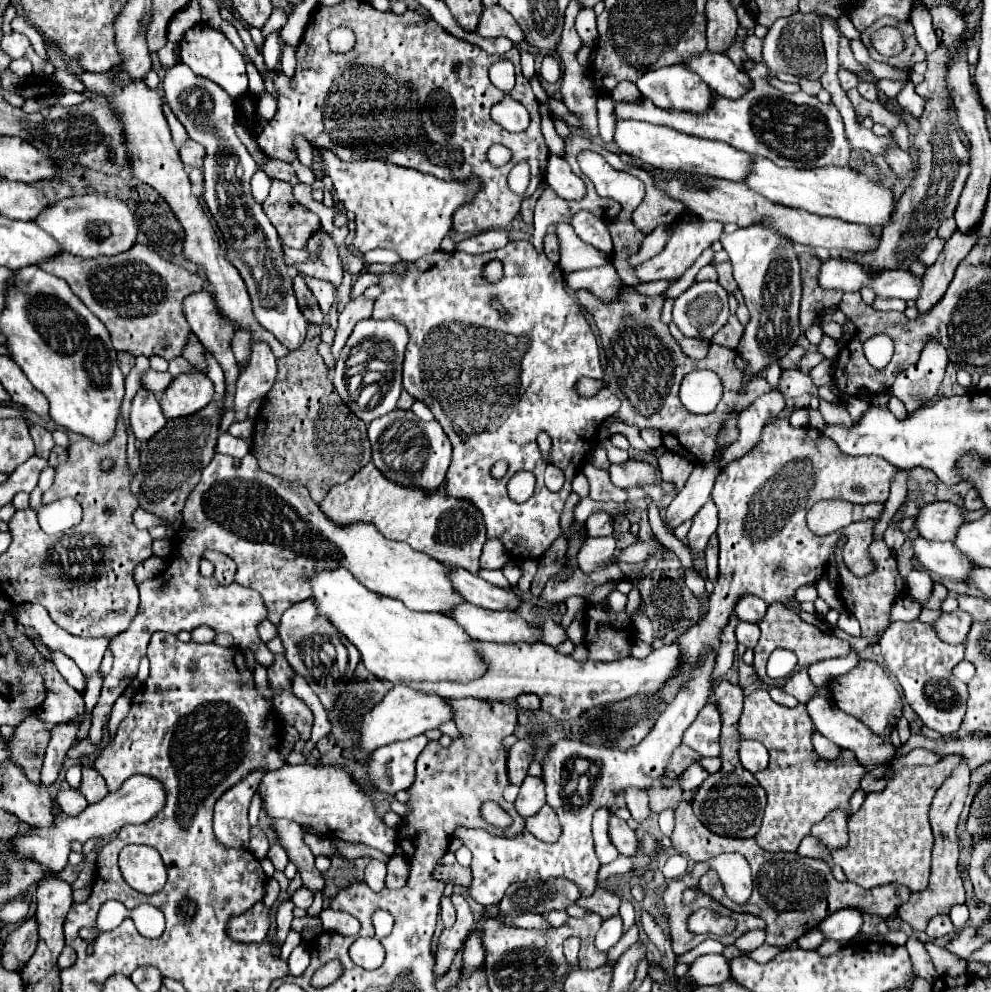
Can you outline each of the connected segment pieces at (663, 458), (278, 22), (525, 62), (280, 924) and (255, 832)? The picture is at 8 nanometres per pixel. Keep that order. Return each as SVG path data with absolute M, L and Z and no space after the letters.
M654 451L654 457L658 461L662 479L664 481L672 481L676 485L676 489L682 489L686 479L690 477L694 465L688 459L680 457L680 455L672 453L672 451L664 451L660 457L658 457L658 451Z
M274 9L268 23L262 27L262 37L266 39L272 31L280 31L286 25L286 13L282 9Z
M522 51L522 75L526 77L526 81L530 81L536 75L534 57L530 53L526 53L526 51Z
M286 899L280 907L278 907L278 913L276 913L276 933L274 933L274 941L280 943L286 939L288 931L290 931L290 923L292 923L292 911L294 911L294 903L292 899Z
M254 825L252 827L252 839L250 839L250 851L258 857L258 859L264 859L266 857L266 853L268 853L268 847L270 847L270 843L268 843L268 839L266 839L266 833L258 827L258 825Z

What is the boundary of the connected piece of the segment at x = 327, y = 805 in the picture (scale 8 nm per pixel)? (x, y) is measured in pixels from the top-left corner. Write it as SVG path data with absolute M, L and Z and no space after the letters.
M284 763L276 771L268 771L258 787L262 801L266 803L266 813L272 819L286 817L296 823L308 823L322 833L338 837L348 843L364 843L392 855L396 847L396 831L386 827L382 817L376 813L372 799L356 783L356 779L338 767L324 767L320 763L290 765Z

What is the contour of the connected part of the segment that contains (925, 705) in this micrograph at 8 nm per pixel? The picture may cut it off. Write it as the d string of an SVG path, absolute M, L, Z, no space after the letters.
M896 621L884 631L880 649L886 669L896 675L904 689L906 701L918 713L922 723L938 731L942 737L956 733L966 713L968 685L952 679L952 669L964 659L964 645L942 643L938 635L934 635L930 623Z

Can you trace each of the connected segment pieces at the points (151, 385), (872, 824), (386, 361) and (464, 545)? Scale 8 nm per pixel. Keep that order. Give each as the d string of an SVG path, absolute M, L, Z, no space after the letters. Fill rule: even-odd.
M148 369L144 375L142 375L142 387L152 391L152 393L164 393L166 387L170 385L174 377L170 373L158 373L154 369Z
M946 755L934 767L906 767L888 781L886 791L866 795L862 807L848 819L848 847L832 853L832 861L844 869L848 881L864 889L900 883L912 893L928 887L930 851L934 843L928 809L940 783L950 777L950 771L958 763L966 763L966 759Z
M362 319L356 323L350 339L346 341L338 363L336 363L336 371L334 371L334 387L340 393L340 397L344 399L344 403L350 407L350 411L354 411L354 415L358 415L364 423L372 423L374 419L390 413L396 409L398 397L402 393L402 363L404 363L404 351L408 345L408 329L392 319ZM370 371L378 371L384 375L384 379L380 379L378 391L376 395L370 399L370 403L366 407L358 405L358 393L362 389L362 379L364 373Z
M368 463L350 481L334 485L320 503L320 511L340 527L352 523L372 523L390 541L408 543L414 551L422 551L446 565L462 567L470 573L480 571L478 559L486 541L482 517L472 503L450 499L444 487L438 495L422 495L422 491L410 491L410 487L390 483L372 463Z

